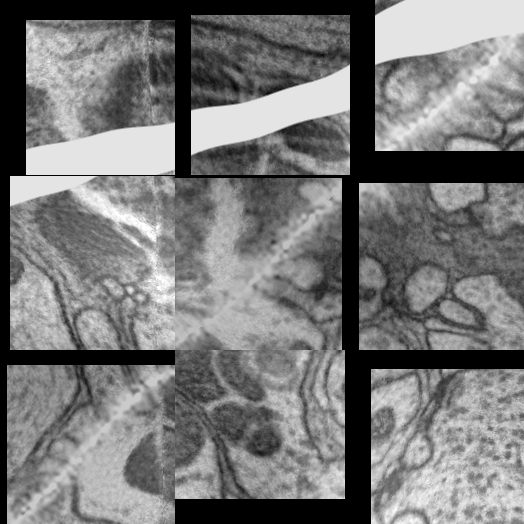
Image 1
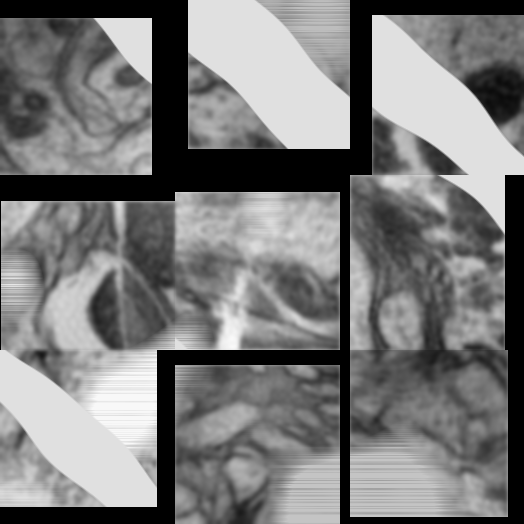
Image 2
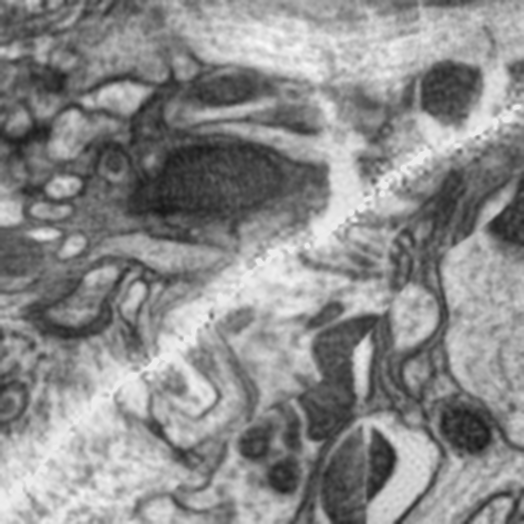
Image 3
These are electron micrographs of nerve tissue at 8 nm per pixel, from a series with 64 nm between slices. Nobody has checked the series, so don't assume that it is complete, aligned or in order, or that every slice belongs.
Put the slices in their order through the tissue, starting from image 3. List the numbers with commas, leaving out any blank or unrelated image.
3, 2, 1

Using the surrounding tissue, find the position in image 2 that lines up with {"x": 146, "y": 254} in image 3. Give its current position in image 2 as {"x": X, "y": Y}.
{"x": 230, "y": 426}

